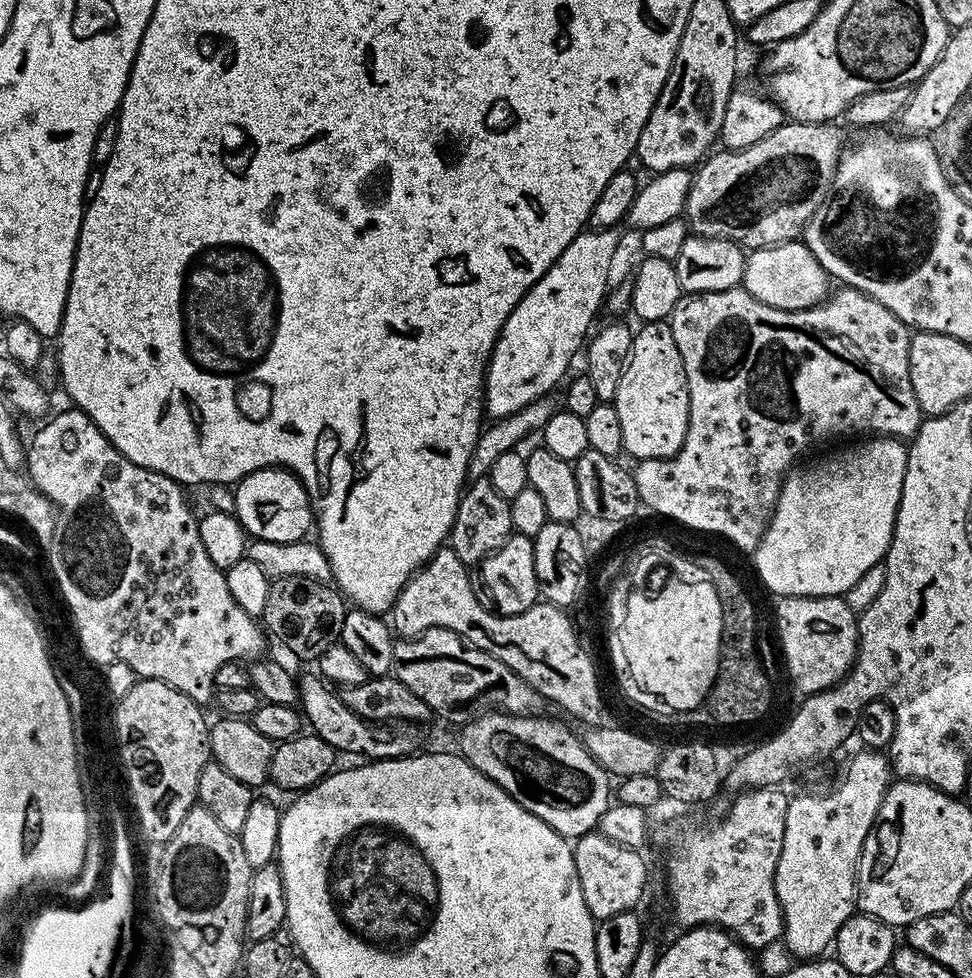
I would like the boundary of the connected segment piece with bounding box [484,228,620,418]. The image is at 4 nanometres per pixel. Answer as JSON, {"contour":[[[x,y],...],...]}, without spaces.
{"contour":[[[616,228],[578,233],[574,242],[562,250],[548,273],[521,298],[518,306],[514,306],[488,360],[484,378],[484,406],[489,417],[514,414],[535,400],[547,397],[548,391],[560,379],[565,379],[564,371],[572,355],[579,348],[581,351],[593,327],[592,319],[599,314],[600,308],[602,312],[605,307],[610,291],[608,275],[612,272],[616,247],[620,244],[618,233]]]}

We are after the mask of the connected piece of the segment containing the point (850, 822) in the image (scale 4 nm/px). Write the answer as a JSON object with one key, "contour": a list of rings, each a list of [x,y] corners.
{"contour":[[[860,750],[857,756],[852,756],[848,760],[848,765],[840,772],[840,777],[836,780],[833,788],[828,788],[825,792],[804,792],[801,796],[793,795],[788,802],[786,810],[786,834],[782,834],[782,854],[778,854],[778,870],[774,874],[774,890],[778,894],[778,902],[782,906],[782,918],[784,919],[784,934],[782,943],[797,961],[807,962],[823,957],[824,952],[833,947],[836,943],[838,930],[842,930],[842,922],[850,918],[858,908],[856,902],[856,890],[858,887],[858,869],[860,867],[860,855],[864,849],[866,838],[872,832],[872,826],[876,822],[876,815],[884,801],[884,795],[888,793],[890,783],[890,760],[883,751],[880,750]]]}

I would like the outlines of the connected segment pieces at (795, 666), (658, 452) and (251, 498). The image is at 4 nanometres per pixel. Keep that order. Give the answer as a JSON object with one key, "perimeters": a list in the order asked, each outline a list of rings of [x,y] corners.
{"perimeters":[[[[781,596],[775,601],[776,604],[776,628],[780,631],[780,648],[784,651],[784,664],[788,667],[788,676],[796,683],[796,688],[800,694],[811,694],[813,692],[824,692],[839,684],[849,672],[852,671],[856,663],[856,650],[858,647],[858,616],[850,610],[850,606],[843,596]]],[[[649,320],[635,329],[632,349],[628,355],[628,365],[624,367],[622,378],[618,382],[618,394],[614,405],[624,439],[623,451],[641,460],[665,460],[682,446],[688,429],[688,383],[686,370],[682,366],[682,354],[678,354],[678,345],[674,343],[674,330],[668,320]]],[[[281,466],[251,472],[235,485],[234,515],[249,537],[266,542],[294,542],[305,539],[314,524],[314,509],[300,479]]]]}

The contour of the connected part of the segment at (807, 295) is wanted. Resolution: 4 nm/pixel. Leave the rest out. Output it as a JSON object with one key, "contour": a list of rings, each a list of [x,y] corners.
{"contour":[[[803,239],[782,241],[780,244],[753,248],[744,262],[742,287],[758,302],[774,306],[778,310],[806,310],[825,299],[824,283],[830,277],[824,267],[814,258]]]}

